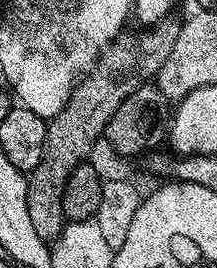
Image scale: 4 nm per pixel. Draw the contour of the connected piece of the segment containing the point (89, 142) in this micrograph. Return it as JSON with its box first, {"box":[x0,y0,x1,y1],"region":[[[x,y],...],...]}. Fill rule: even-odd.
{"box":[26,20,182,244],"region":[[[176,20],[155,22],[149,28],[142,28],[139,34],[123,33],[114,39],[101,58],[70,93],[65,108],[49,119],[46,128],[46,143],[40,156],[40,164],[29,171],[26,179],[28,188],[28,216],[36,227],[36,232],[47,244],[62,233],[68,219],[62,211],[64,200],[64,184],[68,176],[77,166],[83,165],[86,158],[94,150],[94,145],[105,135],[106,126],[112,120],[116,108],[137,86],[149,83],[168,60],[172,48],[176,44],[176,36],[180,36],[182,22]]]}

